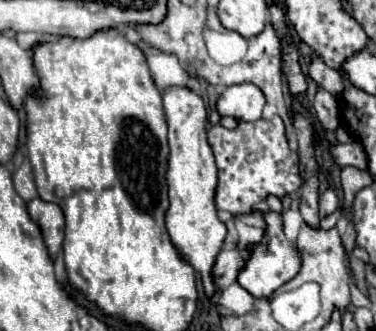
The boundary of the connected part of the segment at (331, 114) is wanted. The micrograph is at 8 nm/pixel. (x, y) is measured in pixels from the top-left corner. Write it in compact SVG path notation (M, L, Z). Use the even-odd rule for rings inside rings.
M318 89L316 97L314 97L314 111L316 117L320 121L320 125L324 127L324 131L334 131L340 123L338 119L338 101L324 89Z

